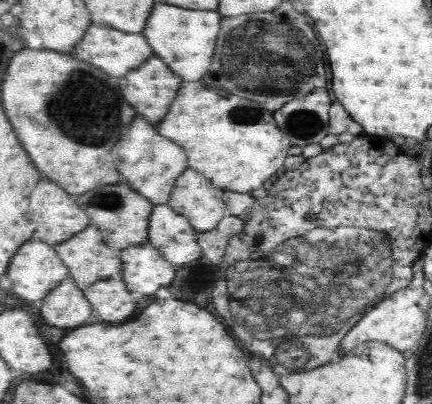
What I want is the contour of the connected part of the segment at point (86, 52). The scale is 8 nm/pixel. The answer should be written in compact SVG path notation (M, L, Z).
M92 23L87 28L87 31L84 32L83 40L76 44L71 54L73 57L81 59L81 61L99 67L101 71L105 71L111 77L123 77L127 71L131 71L132 68L138 68L149 57L155 56L149 42L142 34L125 33L124 31L95 23Z

